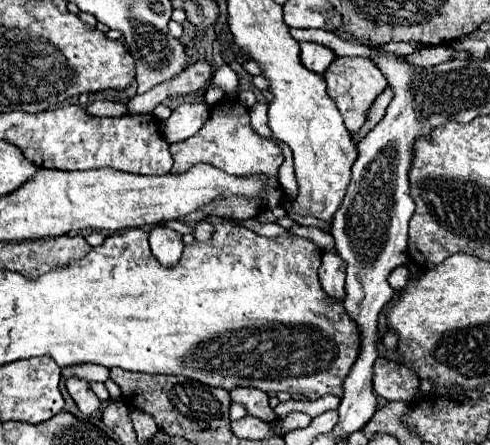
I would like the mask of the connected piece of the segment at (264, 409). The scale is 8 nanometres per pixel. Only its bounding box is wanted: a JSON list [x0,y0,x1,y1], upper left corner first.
[229,387,277,421]

